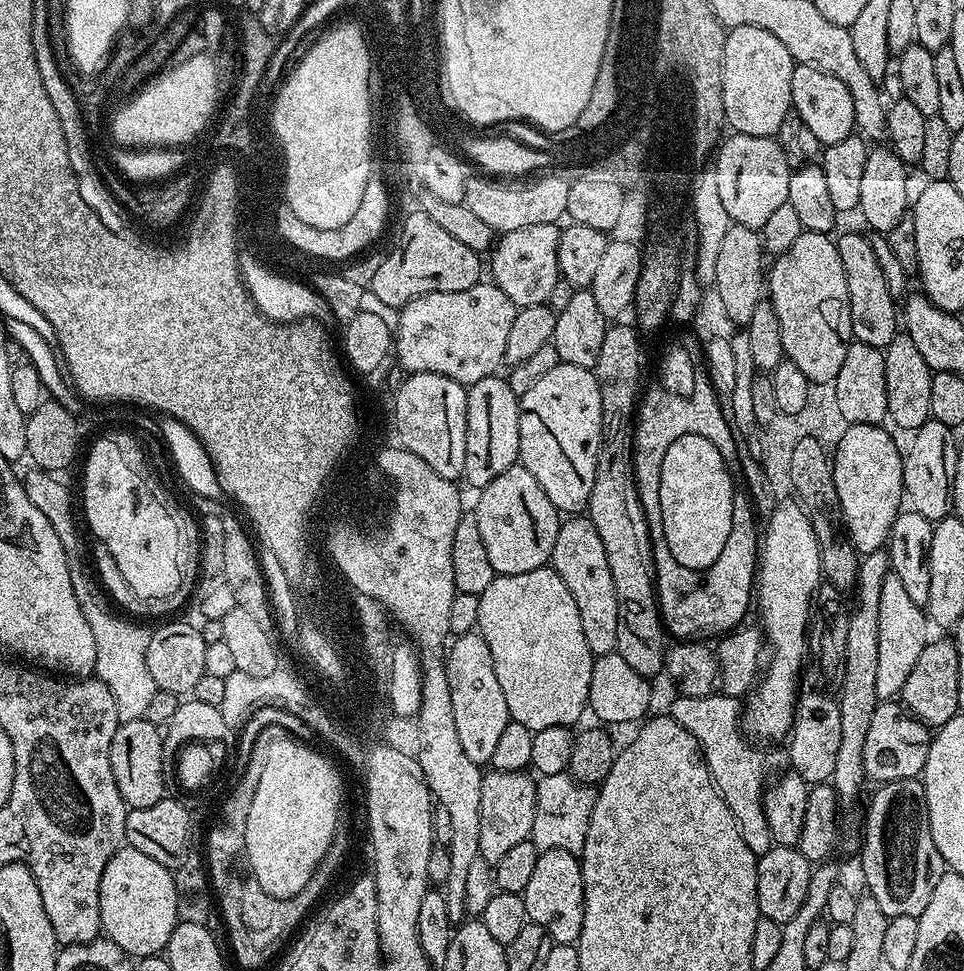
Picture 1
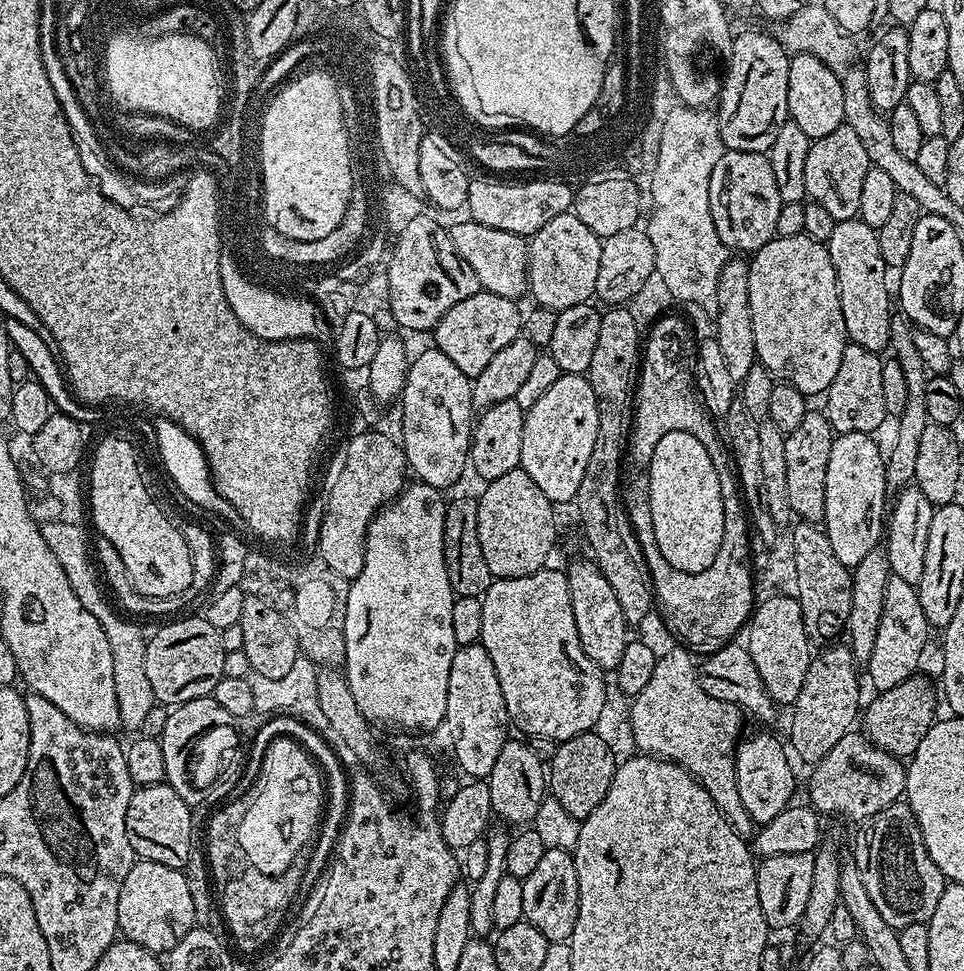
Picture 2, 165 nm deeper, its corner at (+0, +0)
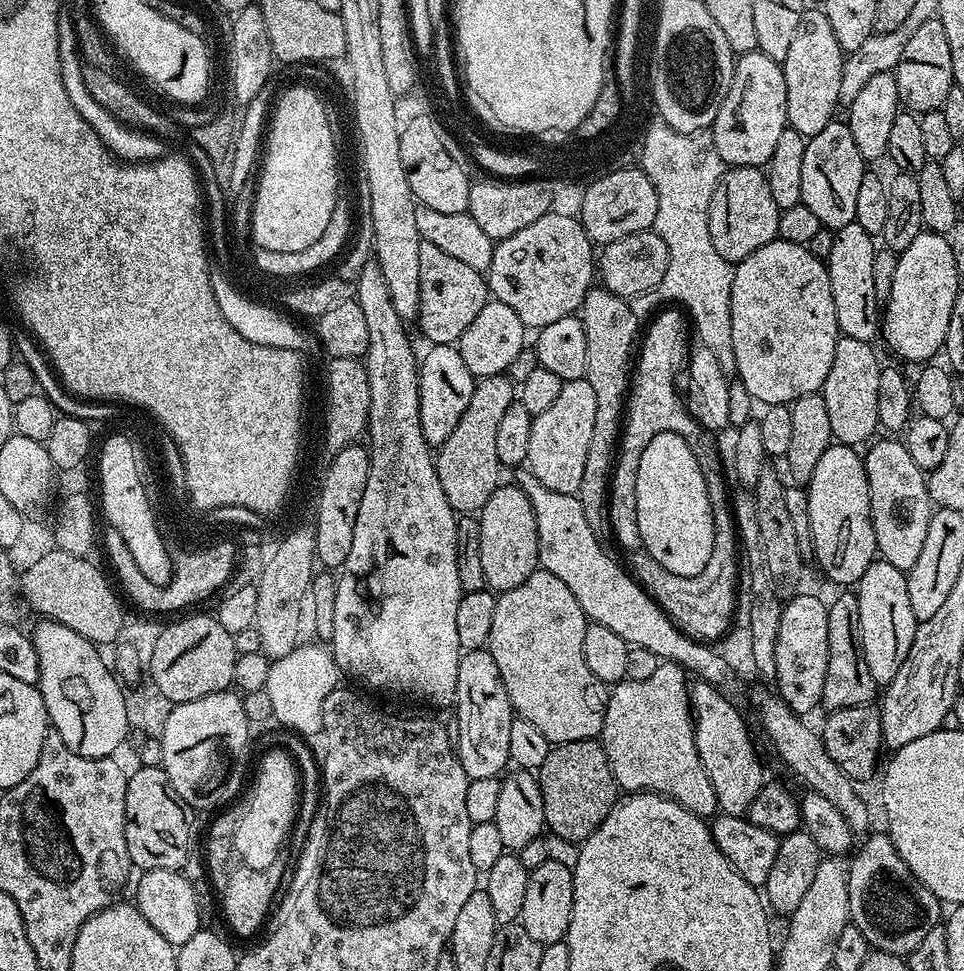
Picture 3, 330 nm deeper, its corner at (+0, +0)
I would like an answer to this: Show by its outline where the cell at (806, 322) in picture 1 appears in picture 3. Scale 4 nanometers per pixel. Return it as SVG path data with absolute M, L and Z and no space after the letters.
M779 238L771 240L766 246L758 246L754 254L750 254L739 261L734 268L734 282L730 290L730 334L734 342L734 362L736 363L736 376L750 390L753 401L761 405L786 404L791 405L793 400L802 398L811 392L820 392L826 382L826 374L830 374L830 365L834 363L834 346L840 341L840 327L838 318L834 314L834 294L830 294L830 274L827 263L816 256L803 244L786 242Z

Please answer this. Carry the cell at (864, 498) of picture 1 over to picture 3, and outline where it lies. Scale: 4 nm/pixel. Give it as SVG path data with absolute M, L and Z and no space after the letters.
M833 442L826 454L822 454L818 466L814 466L814 474L808 479L806 491L814 557L834 583L844 584L840 586L855 585L878 556L863 455L851 444Z

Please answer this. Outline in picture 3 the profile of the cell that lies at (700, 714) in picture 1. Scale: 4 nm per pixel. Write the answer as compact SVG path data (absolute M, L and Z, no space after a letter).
M662 662L650 678L625 678L615 685L608 693L606 718L598 739L606 750L617 785L625 793L654 791L676 800L695 816L717 815L718 794L714 794L710 774L706 774L698 756L690 680L681 664Z

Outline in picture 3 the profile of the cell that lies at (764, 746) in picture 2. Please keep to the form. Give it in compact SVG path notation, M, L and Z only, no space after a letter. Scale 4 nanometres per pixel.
M697 679L690 688L692 719L696 721L696 745L698 756L706 774L710 774L710 786L718 794L718 809L726 816L747 817L750 802L758 798L758 790L766 782L756 744L748 733L744 716L735 708L733 701L713 684Z

